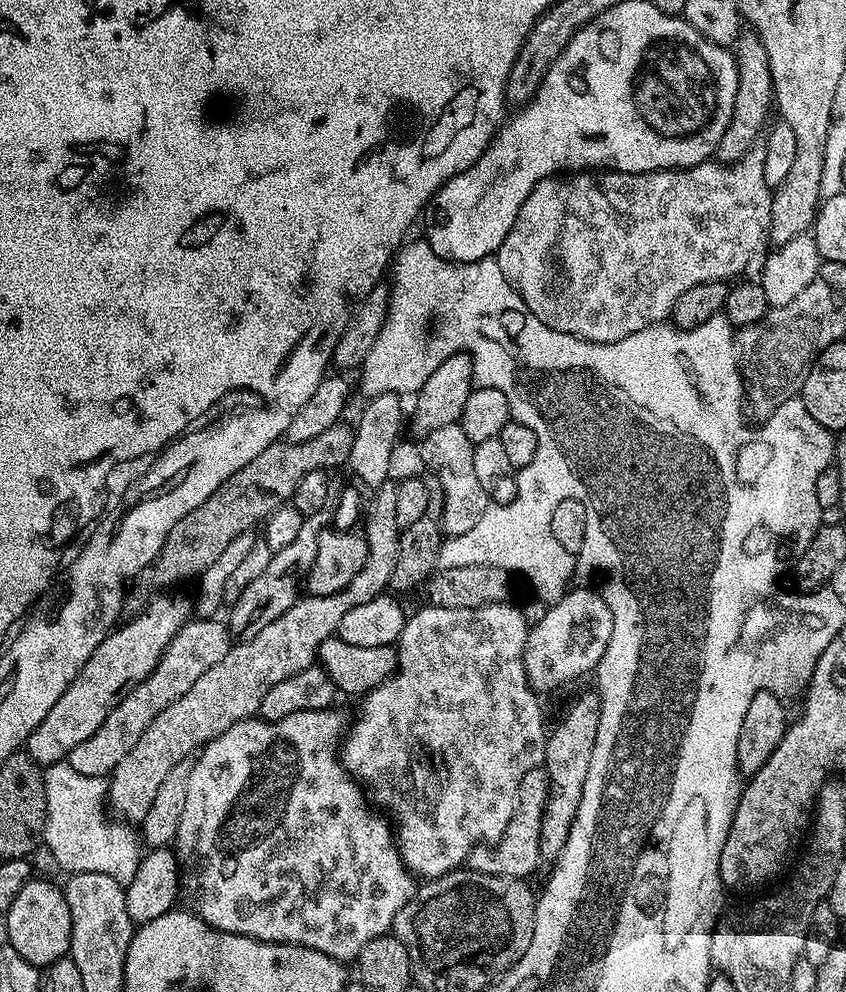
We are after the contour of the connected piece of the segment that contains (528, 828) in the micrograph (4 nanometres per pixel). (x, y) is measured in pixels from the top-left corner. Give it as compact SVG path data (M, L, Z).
M543 767L530 770L526 778L522 778L520 798L516 802L516 812L510 818L502 838L492 843L482 843L473 848L466 861L467 867L473 872L509 876L515 880L531 877L531 872L542 864L540 859L540 835L542 834L542 814L544 803L548 797L548 775Z

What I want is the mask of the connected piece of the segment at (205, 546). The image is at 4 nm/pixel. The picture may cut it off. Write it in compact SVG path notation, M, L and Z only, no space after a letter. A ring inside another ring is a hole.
M341 422L330 426L318 434L318 438L310 438L310 442L290 444L277 442L266 446L254 462L246 462L242 470L230 474L202 506L194 506L186 518L174 522L174 530L166 534L166 542L162 546L160 555L152 563L151 568L143 568L138 577L138 584L148 588L162 588L158 590L172 590L175 584L183 580L199 577L210 566L210 562L218 559L218 554L230 546L233 538L238 534L255 529L261 522L267 521L275 508L289 503L298 486L302 482L302 474L333 470L341 464L347 465L350 458L350 446L354 446L354 431L347 423Z

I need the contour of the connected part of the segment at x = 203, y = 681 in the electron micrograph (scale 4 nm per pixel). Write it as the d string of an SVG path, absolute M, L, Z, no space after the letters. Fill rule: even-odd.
M388 479L374 489L367 501L362 516L362 535L368 547L366 566L354 574L354 582L350 582L350 586L338 590L338 594L301 595L286 614L274 618L274 622L270 622L270 626L263 628L259 634L254 634L254 638L233 643L218 666L210 666L210 670L206 670L206 674L202 674L202 678L198 678L198 682L194 682L182 698L166 706L154 722L146 726L146 734L138 738L138 746L134 746L134 750L118 762L108 780L106 800L111 811L113 808L117 812L113 812L117 817L128 822L144 820L150 806L154 806L154 794L158 794L162 778L170 774L170 769L177 762L192 756L239 720L255 717L260 711L260 699L270 686L278 686L282 678L290 678L317 663L322 642L339 633L346 613L354 610L354 606L362 606L362 602L370 602L370 598L385 595L390 574L394 574L394 562L398 562L402 531L394 511L398 499L396 485L395 479Z

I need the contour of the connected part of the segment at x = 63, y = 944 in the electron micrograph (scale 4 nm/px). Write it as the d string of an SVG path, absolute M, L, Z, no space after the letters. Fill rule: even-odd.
M48 878L28 880L26 886L22 886L18 898L14 898L14 906L10 906L6 914L8 944L28 964L47 966L56 960L65 959L70 952L70 906L66 906L63 891L52 884L55 883Z

